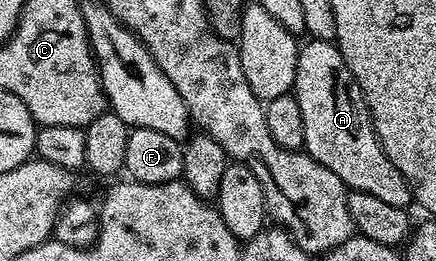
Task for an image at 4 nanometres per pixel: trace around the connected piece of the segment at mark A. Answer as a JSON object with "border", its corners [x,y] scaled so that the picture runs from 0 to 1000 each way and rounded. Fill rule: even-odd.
{"border":[[[713,146],[704,153],[704,165],[697,157],[688,172],[672,356],[681,398],[690,398],[690,444],[700,456],[695,575],[711,605],[727,613],[727,628],[745,628],[745,644],[755,644],[755,659],[764,659],[764,674],[773,674],[787,693],[798,732],[846,736],[846,751],[865,751],[872,766],[883,766],[883,782],[904,789],[933,797],[945,785],[943,709],[920,674],[920,659],[911,659],[911,644],[897,625],[892,598],[883,598],[869,529],[860,517],[860,494],[851,471],[851,433],[842,391],[833,379],[823,310],[791,245],[791,230],[766,161]]]}

